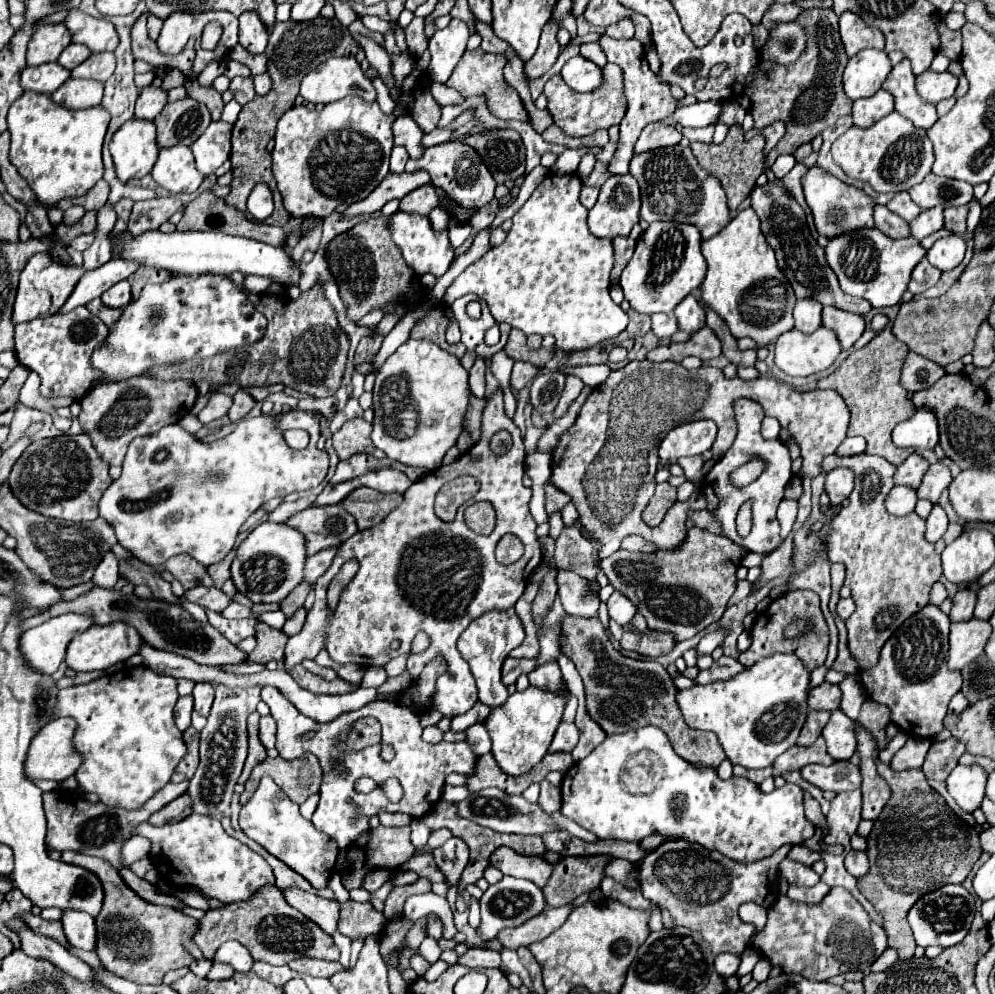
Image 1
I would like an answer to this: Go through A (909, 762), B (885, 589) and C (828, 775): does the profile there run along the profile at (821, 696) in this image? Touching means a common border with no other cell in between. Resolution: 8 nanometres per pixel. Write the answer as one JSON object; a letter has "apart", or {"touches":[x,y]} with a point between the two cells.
{"A":"apart","B":"apart","C":"apart"}

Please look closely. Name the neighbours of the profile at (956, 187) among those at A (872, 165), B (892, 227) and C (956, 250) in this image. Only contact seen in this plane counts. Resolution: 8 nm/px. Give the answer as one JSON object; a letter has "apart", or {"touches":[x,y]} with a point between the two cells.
{"A":{"touches":[919,181]},"B":"apart","C":"apart"}

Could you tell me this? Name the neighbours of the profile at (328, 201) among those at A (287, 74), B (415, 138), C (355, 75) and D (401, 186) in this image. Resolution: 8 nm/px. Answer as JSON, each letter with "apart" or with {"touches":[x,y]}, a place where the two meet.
{"A":{"touches":[277,186]},"B":{"touches":[392,131]},"C":{"touches":[346,96]},"D":{"touches":[370,192]}}

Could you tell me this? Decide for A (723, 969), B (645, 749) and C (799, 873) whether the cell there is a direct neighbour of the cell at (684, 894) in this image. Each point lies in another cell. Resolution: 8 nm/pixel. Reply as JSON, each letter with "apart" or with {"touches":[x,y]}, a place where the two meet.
{"A":{"touches":[728,952]},"B":{"touches":[724,854]},"C":{"touches":[778,868]}}

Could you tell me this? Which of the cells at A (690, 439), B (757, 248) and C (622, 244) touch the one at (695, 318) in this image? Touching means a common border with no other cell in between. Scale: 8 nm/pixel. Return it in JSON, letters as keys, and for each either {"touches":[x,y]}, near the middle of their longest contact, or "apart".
{"A":"apart","B":{"touches":[700,302]},"C":"apart"}

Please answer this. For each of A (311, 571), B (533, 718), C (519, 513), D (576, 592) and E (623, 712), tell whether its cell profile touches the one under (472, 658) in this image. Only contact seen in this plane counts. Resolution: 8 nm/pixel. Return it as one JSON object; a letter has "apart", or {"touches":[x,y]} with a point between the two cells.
{"A":"apart","B":{"touches":[501,704]},"C":{"touches":[461,653]},"D":"apart","E":"apart"}

